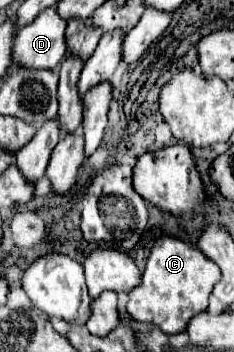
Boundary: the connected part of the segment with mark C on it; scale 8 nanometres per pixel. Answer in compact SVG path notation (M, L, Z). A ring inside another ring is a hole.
M162 236L150 250L142 282L130 292L126 310L138 322L158 324L160 330L166 334L184 332L186 322L206 310L208 296L218 278L218 266L214 266L214 262L210 262L210 258L206 258L206 254L202 254L196 246L180 238Z

